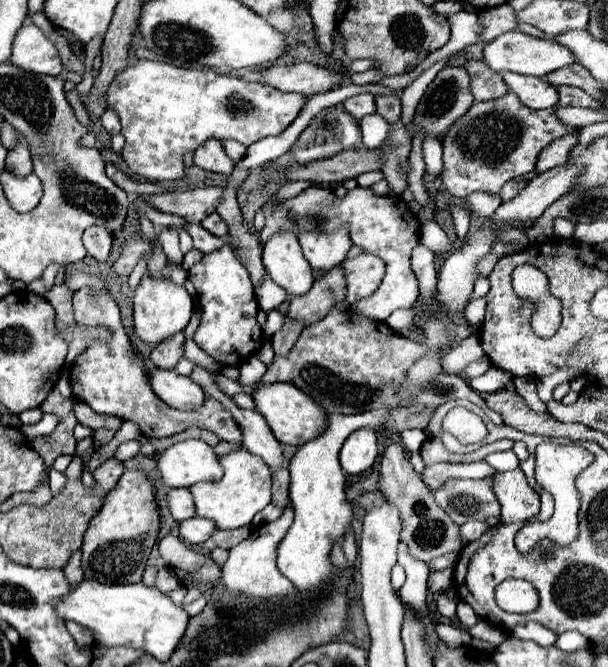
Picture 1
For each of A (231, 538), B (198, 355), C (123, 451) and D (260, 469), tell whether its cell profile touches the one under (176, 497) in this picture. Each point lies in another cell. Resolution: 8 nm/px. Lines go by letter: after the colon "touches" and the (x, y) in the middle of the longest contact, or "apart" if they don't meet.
A: apart
B: apart
C: apart
D: touches (193, 500)

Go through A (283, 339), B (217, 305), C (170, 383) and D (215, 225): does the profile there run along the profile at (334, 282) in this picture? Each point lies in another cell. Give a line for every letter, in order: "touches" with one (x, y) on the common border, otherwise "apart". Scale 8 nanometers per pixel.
A: touches (295, 320)
B: apart
C: apart
D: apart

